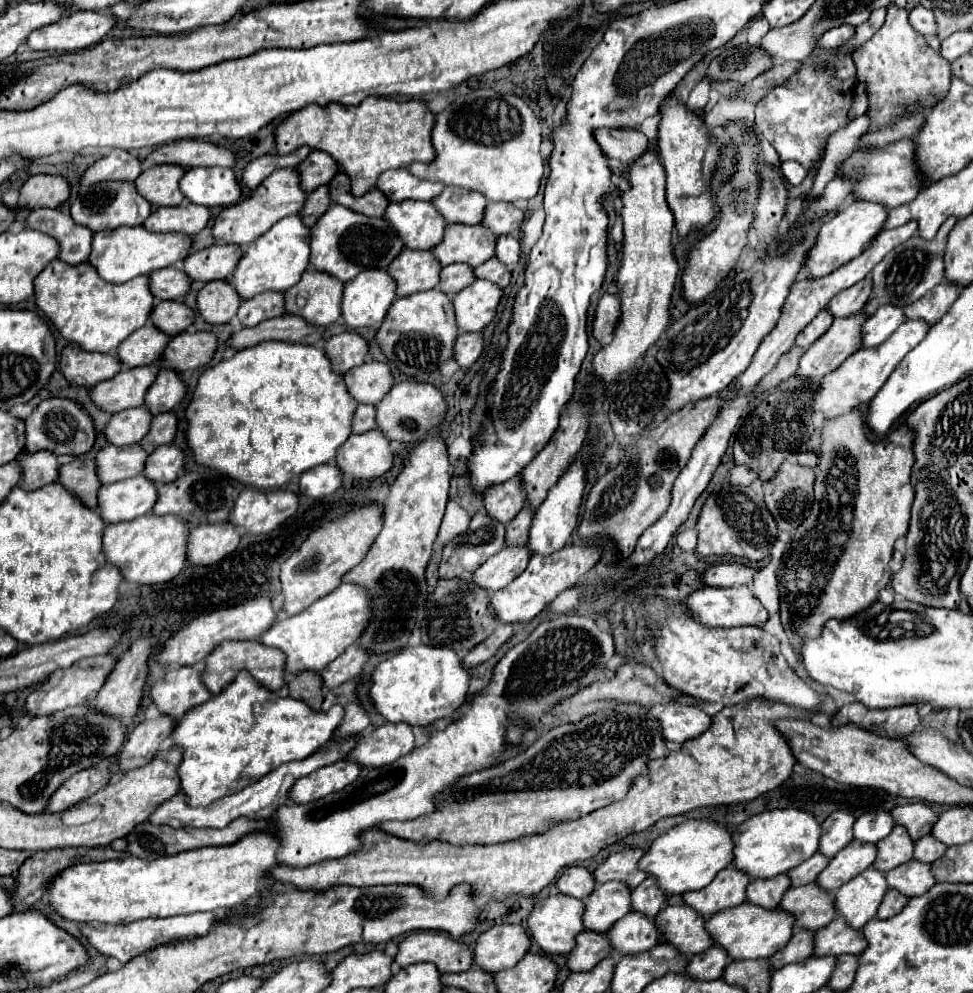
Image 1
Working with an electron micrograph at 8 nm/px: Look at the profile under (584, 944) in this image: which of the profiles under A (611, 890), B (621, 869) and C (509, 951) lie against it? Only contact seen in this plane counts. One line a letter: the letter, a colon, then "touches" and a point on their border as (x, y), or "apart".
A: touches (594, 931)
B: apart
C: apart

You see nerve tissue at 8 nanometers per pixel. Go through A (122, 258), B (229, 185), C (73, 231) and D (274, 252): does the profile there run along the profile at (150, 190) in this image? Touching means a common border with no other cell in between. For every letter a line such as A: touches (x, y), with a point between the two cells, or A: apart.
A: apart
B: touches (179, 187)
C: apart
D: apart

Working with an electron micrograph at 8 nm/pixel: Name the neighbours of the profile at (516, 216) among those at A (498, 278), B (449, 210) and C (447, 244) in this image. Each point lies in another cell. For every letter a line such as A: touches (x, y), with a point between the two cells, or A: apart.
A: apart
B: touches (483, 212)
C: touches (488, 230)

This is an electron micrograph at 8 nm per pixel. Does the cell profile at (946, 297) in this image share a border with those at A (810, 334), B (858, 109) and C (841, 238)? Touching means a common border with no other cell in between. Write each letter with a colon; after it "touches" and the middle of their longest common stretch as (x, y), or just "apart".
A: apart
B: apart
C: apart

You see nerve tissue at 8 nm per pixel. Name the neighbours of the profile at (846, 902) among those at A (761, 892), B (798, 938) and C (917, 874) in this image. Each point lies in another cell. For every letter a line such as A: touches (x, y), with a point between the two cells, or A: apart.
A: apart
B: apart
C: touches (885, 880)

